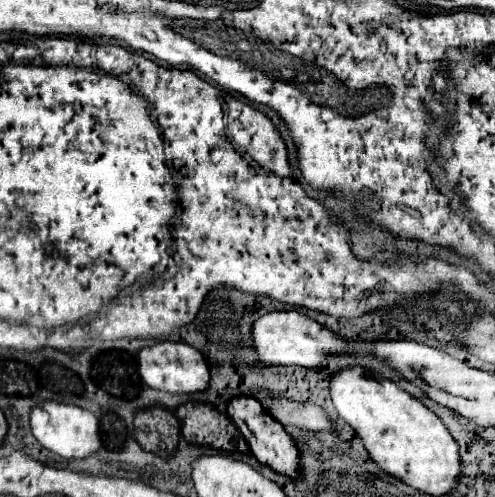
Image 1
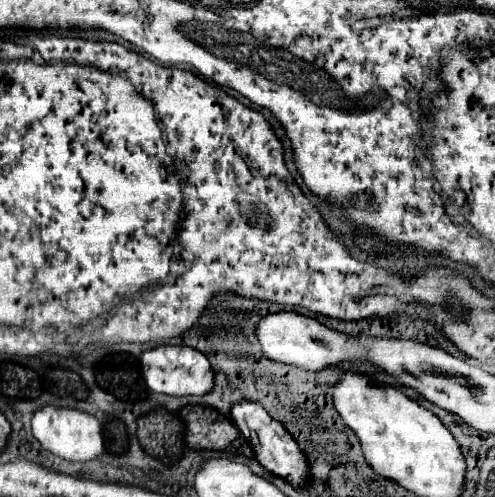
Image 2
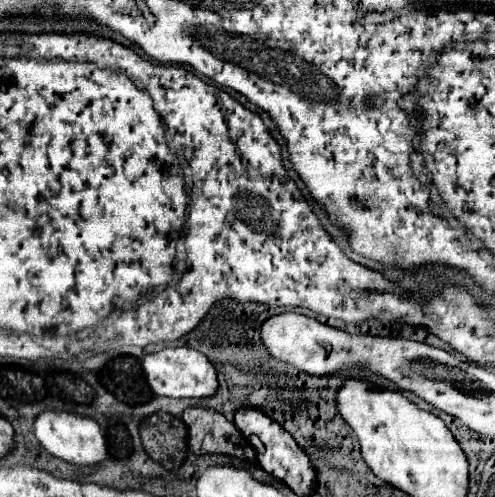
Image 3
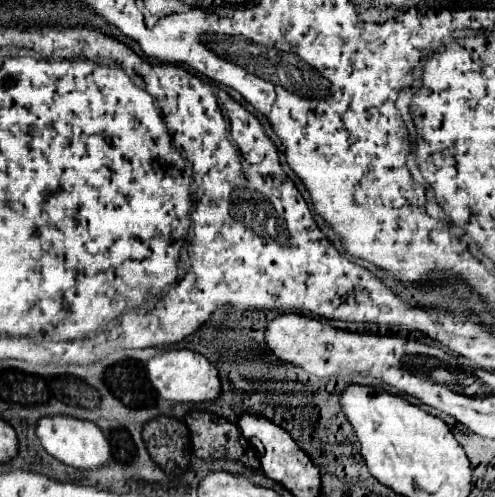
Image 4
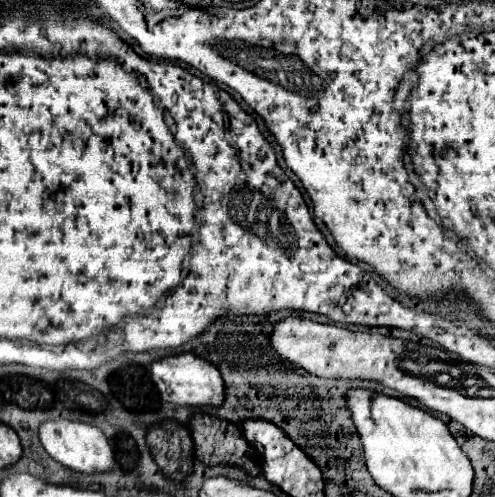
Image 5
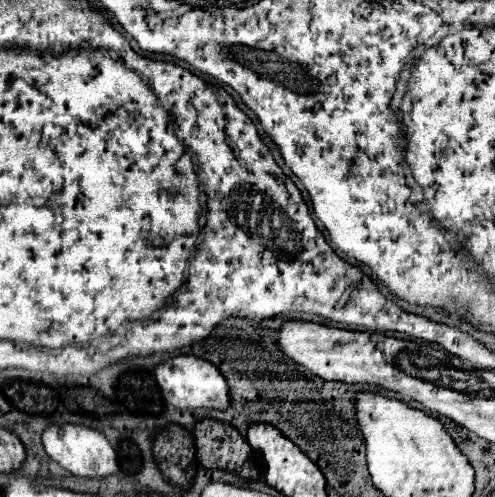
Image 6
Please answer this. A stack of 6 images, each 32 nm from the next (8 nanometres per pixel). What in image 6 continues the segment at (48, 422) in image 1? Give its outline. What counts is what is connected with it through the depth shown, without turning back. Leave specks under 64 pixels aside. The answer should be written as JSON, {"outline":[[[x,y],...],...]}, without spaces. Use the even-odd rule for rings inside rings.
{"outline":[[[66,424],[64,428],[48,426],[42,434],[42,442],[44,442],[44,448],[46,448],[48,456],[54,462],[58,462],[64,470],[68,470],[72,476],[78,476],[78,478],[106,478],[106,476],[114,476],[119,471],[114,448],[104,438],[104,434],[100,434],[92,428],[84,428],[84,426],[76,426],[76,424]]]}

